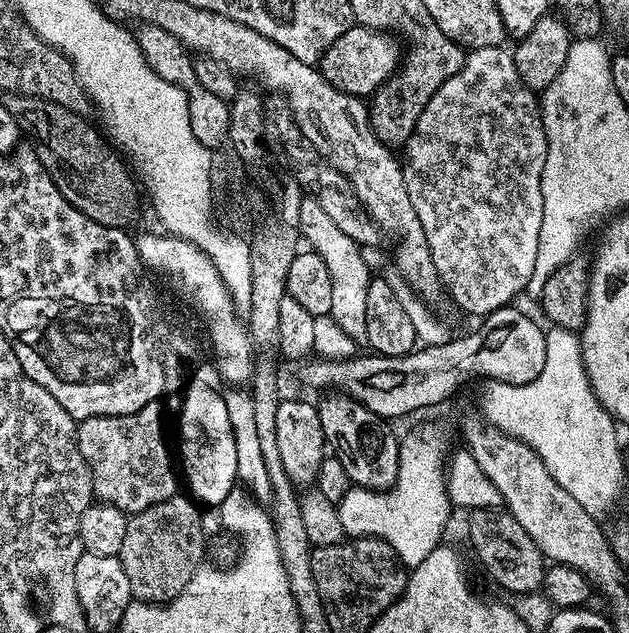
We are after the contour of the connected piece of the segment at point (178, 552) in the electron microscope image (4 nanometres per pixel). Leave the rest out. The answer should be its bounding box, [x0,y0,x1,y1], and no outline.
[118,495,204,605]

